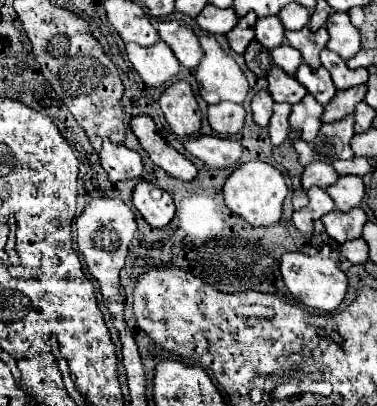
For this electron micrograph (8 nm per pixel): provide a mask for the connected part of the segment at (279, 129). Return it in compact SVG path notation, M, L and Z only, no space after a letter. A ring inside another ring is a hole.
M286 102L282 104L274 104L274 114L270 118L270 124L268 124L268 136L270 136L270 142L274 146L280 146L286 136L288 136L288 114L290 114L292 106L288 106Z

